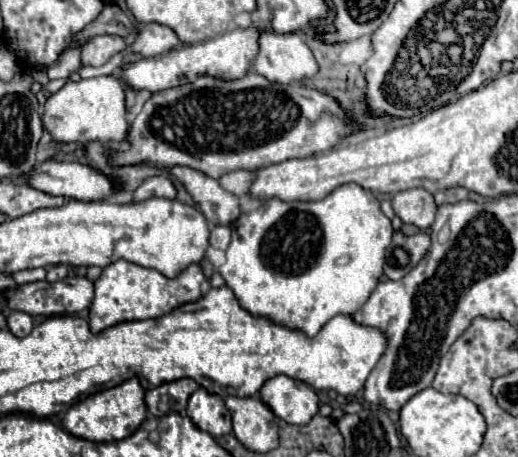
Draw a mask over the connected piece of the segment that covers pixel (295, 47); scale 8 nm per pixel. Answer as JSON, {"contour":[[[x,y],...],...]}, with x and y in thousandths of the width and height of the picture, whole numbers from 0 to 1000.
{"contour":[[[504,72],[500,120],[488,151],[542,186],[600,173],[616,155],[600,107],[577,72]]]}

